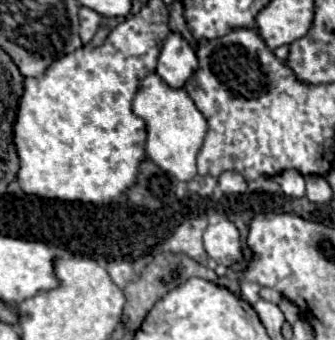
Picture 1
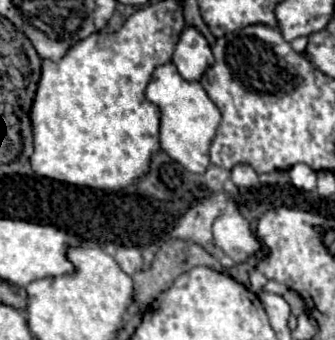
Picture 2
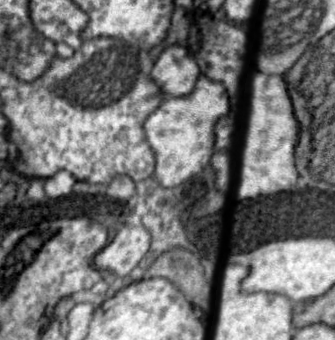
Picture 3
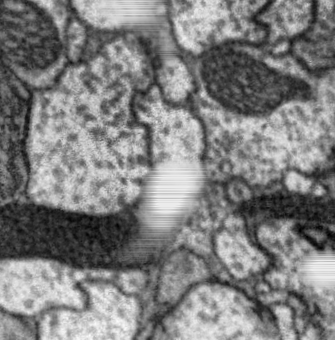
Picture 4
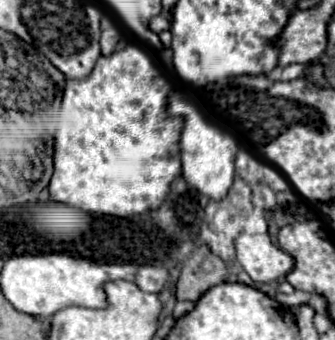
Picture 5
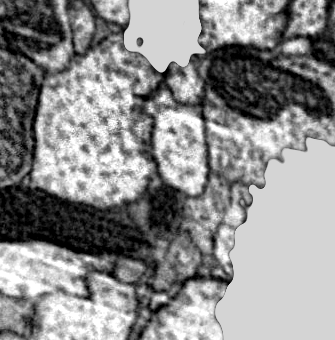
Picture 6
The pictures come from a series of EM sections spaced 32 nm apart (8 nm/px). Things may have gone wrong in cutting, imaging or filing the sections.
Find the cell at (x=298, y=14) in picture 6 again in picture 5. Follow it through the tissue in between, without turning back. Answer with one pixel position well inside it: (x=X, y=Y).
(x=304, y=39)

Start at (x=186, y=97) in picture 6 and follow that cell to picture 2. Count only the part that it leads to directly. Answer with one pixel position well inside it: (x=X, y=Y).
(x=193, y=55)

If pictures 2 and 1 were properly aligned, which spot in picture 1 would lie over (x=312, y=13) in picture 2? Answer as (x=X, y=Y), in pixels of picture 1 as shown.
(x=296, y=19)

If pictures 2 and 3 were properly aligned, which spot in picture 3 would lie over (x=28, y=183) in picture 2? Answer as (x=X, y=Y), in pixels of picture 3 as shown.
(x=301, y=199)

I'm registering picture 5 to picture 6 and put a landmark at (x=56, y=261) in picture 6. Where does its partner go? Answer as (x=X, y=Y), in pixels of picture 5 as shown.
(x=77, y=274)

